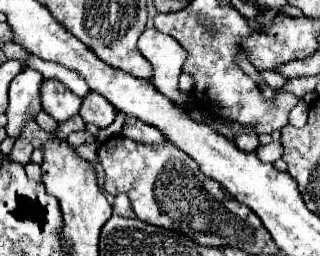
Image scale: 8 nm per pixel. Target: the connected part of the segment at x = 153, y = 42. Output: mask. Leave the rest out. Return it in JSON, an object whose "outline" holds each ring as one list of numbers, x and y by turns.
{"outline":[[145,28,139,38,139,50,153,66,155,88,159,88,161,94,171,98,179,106,185,106,191,96,181,94,177,88,181,66,185,62,185,50,181,48,181,44,173,36,165,36,155,28]]}

